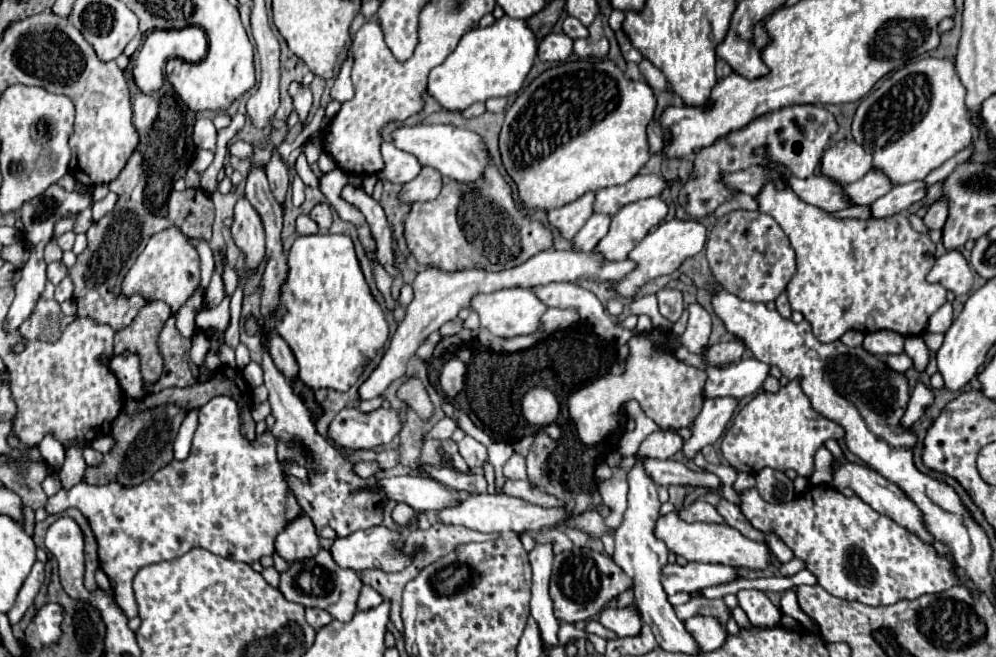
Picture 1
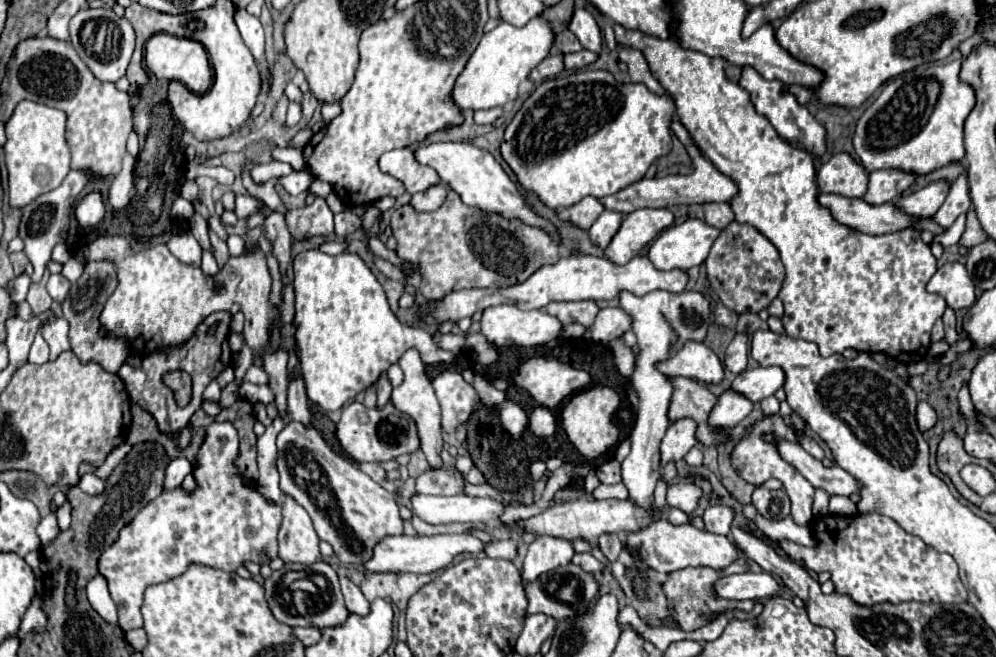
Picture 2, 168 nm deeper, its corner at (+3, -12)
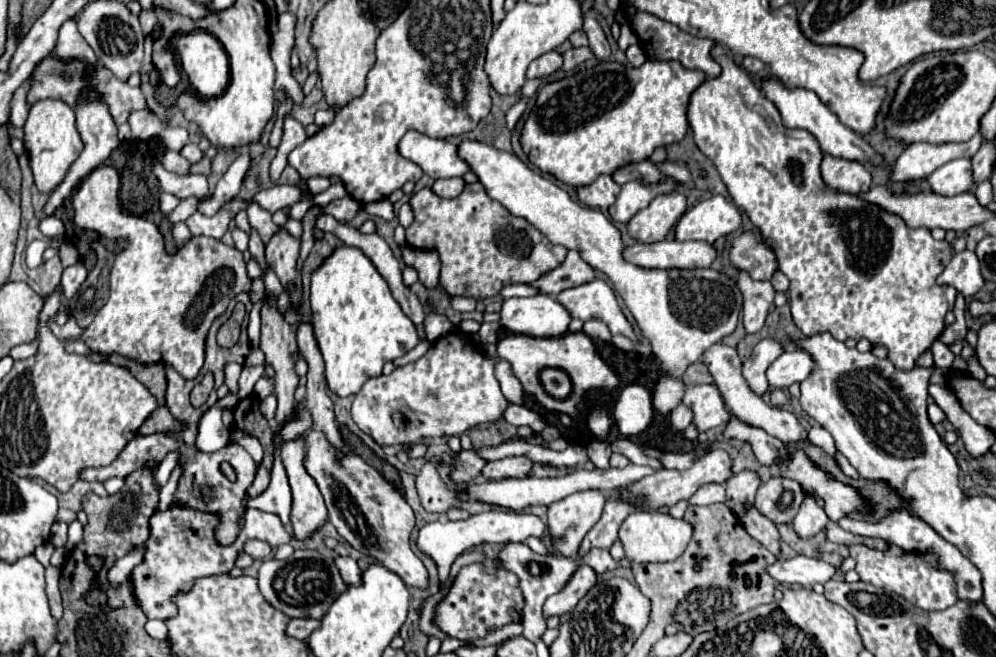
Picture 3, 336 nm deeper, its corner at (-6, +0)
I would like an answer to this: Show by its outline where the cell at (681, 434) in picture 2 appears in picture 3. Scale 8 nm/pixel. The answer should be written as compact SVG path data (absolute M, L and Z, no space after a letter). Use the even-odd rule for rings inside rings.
M695 385L685 391L683 405L693 411L693 425L697 431L707 431L729 421L729 413L715 385Z

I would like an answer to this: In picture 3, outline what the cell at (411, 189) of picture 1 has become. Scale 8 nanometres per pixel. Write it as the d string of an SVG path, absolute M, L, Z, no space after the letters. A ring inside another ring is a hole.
M451 177L451 179L437 179L431 187L431 191L439 197L457 197L463 191L465 181L461 177Z

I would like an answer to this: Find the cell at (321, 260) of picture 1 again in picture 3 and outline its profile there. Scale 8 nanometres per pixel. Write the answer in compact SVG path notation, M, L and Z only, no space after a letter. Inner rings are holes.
M341 245L323 259L323 263L311 275L311 311L313 311L313 329L317 345L325 359L325 377L327 385L339 397L355 395L369 377L381 375L381 369L387 361L393 361L405 355L417 345L417 331L409 317L401 311L399 303L393 299L387 281L379 275L371 259L357 247Z

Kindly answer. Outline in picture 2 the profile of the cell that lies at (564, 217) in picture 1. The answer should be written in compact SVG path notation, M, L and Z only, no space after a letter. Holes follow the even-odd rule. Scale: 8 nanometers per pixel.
M584 197L582 201L578 201L572 207L558 209L558 217L562 221L570 221L582 229L590 229L602 211L604 211L604 207L596 197Z

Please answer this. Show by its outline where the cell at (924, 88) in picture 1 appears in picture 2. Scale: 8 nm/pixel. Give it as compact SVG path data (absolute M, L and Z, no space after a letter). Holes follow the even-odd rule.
M950 61L950 63L936 63L936 65L916 67L916 69L912 69L912 71L906 71L904 75L894 77L894 81L890 79L890 81L884 85L884 89L882 89L882 93L878 95L878 99L876 99L876 101L864 111L864 115L860 117L860 121L858 121L858 125L856 125L856 133L854 133L854 149L856 149L856 155L862 159L866 171L876 171L876 169L904 169L904 171L908 171L908 173L926 175L926 173L930 173L930 171L934 171L934 169L940 169L940 167L944 167L944 165L950 165L950 163L954 163L954 161L964 159L964 133L962 133L962 129L964 129L966 117L970 115L972 107L976 105L976 93L974 93L974 89L972 89L972 85L960 81L960 77L958 77L960 65L962 65L962 61Z

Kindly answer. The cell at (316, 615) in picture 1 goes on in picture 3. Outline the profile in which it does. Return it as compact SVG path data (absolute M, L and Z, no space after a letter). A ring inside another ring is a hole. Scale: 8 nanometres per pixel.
M305 617L305 619L291 619L289 625L287 625L287 633L291 637L295 637L295 639L303 639L305 641L319 627L321 627L321 621L317 621L317 619L309 619L309 617Z

